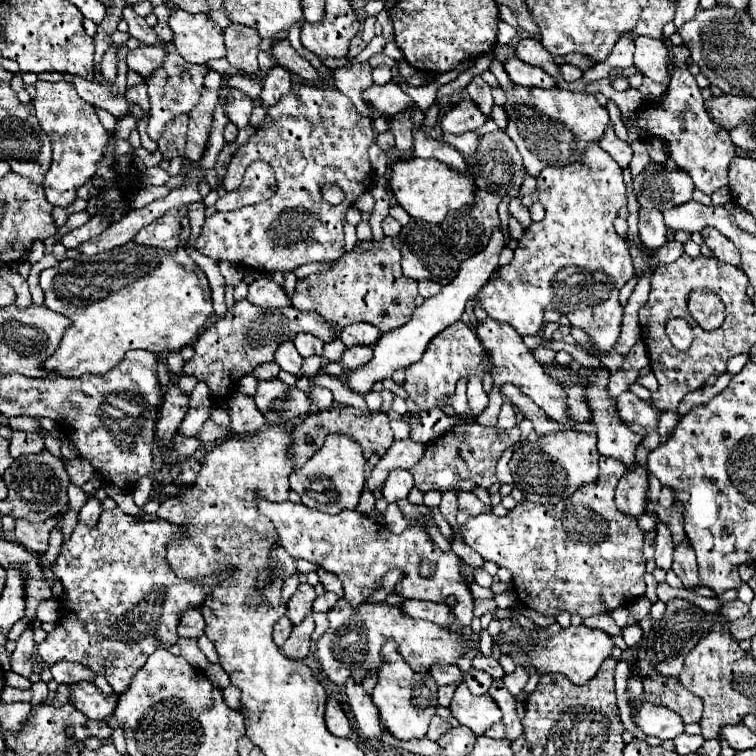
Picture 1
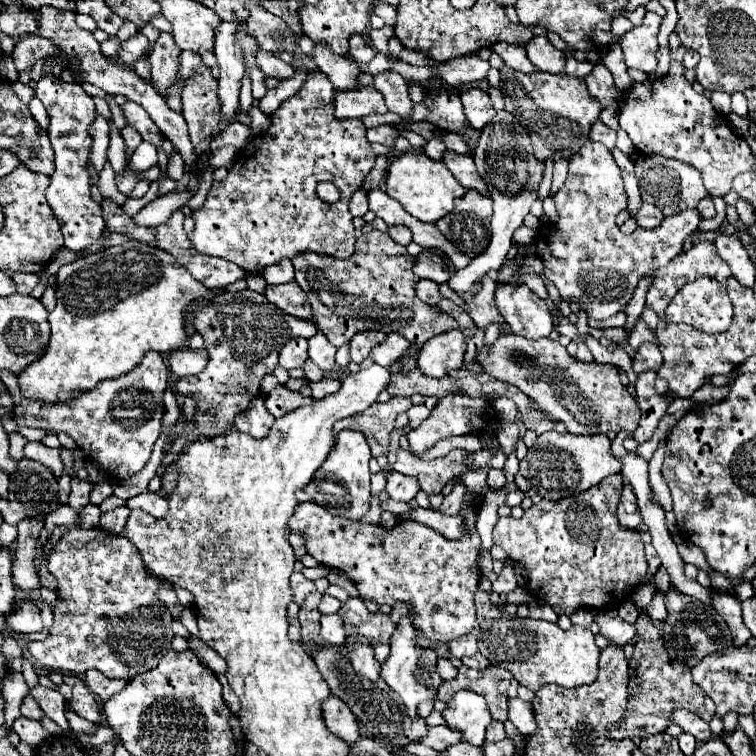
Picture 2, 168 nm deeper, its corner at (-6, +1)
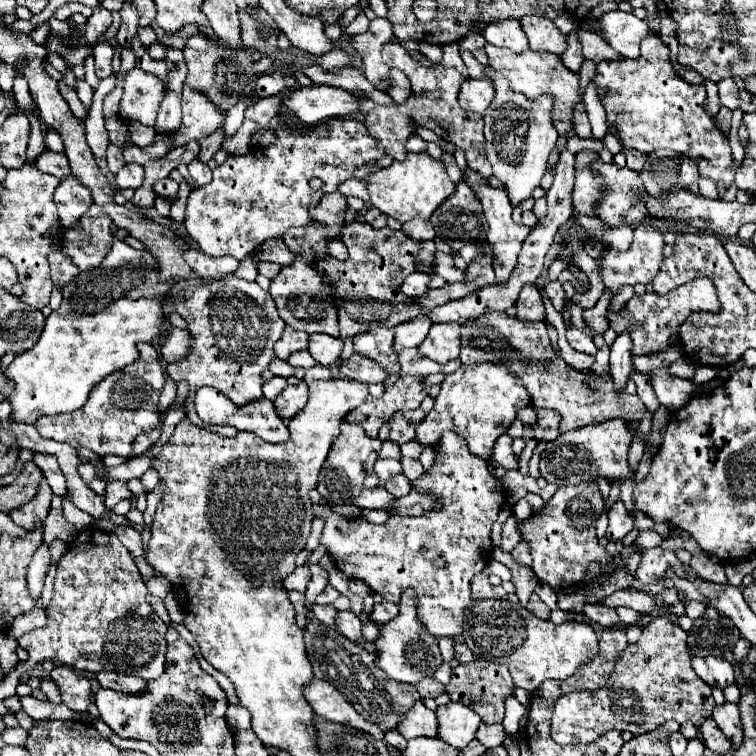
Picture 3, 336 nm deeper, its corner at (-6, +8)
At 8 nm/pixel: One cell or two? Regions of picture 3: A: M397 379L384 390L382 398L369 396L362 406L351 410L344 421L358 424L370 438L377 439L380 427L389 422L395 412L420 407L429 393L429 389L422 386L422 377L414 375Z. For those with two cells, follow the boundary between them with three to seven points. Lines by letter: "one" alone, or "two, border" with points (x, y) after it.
A: one

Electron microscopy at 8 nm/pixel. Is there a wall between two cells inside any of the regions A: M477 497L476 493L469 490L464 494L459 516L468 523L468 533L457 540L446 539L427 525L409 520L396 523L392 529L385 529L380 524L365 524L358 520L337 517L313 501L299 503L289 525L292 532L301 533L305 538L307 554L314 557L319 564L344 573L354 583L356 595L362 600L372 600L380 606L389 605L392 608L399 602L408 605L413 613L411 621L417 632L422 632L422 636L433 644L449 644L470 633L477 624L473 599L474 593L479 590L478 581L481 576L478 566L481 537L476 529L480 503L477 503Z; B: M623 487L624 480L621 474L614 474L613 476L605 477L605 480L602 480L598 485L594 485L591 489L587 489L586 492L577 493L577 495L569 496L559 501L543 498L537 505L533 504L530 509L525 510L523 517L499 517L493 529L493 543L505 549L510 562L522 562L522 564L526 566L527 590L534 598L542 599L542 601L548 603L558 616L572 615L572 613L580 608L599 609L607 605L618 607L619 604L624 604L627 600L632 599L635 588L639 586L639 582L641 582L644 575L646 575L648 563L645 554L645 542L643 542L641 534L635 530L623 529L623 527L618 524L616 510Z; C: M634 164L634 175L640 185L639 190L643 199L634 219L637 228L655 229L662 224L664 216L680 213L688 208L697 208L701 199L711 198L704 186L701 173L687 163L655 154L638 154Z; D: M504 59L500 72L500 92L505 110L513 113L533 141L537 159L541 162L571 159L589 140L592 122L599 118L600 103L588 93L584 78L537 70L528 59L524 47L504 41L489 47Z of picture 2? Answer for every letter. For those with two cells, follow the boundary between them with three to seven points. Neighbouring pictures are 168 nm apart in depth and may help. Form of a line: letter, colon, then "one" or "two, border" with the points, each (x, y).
A: one
B: one
C: two, border (642, 200), (655, 204), (664, 215)
D: two, border (505, 64), (511, 68), (528, 73), (536, 70)

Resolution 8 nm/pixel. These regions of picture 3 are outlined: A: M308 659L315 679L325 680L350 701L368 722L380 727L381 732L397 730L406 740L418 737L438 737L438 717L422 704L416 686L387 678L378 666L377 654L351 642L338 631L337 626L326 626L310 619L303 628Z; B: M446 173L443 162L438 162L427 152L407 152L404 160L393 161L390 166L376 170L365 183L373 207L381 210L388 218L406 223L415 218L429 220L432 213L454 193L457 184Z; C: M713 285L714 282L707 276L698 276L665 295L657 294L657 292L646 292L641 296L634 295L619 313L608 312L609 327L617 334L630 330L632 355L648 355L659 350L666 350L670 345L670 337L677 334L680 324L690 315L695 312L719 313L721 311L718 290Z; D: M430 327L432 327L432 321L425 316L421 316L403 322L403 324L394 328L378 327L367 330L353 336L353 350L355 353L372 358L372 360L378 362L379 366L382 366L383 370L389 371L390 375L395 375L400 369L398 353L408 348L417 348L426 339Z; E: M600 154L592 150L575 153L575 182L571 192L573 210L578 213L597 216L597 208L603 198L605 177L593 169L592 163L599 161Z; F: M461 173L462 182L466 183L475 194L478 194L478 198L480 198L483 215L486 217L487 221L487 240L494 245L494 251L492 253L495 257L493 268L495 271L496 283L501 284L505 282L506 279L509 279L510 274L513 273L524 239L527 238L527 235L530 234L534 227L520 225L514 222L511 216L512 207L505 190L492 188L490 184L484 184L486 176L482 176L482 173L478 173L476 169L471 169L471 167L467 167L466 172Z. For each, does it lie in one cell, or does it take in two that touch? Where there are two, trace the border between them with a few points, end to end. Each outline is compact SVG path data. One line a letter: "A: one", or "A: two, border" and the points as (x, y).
A: two, border (420, 700), (402, 716), (397, 724), (397, 729)
B: one
C: one
D: two, border (394, 328), (392, 348), (397, 353)
E: one
F: one

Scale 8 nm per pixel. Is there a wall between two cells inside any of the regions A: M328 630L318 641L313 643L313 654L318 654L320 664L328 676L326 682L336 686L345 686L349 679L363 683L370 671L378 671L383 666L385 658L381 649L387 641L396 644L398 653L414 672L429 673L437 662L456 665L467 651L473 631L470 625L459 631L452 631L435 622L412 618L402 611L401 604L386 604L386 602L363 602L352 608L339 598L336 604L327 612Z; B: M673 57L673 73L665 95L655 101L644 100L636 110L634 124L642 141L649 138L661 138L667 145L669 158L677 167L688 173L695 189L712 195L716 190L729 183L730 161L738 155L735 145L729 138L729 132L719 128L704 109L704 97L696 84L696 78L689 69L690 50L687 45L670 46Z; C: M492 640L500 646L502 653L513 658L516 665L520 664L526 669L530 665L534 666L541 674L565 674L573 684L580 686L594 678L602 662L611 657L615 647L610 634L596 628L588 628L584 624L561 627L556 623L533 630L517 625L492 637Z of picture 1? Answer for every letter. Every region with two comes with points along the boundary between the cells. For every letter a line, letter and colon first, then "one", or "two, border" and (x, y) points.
A: one
B: one
C: one

